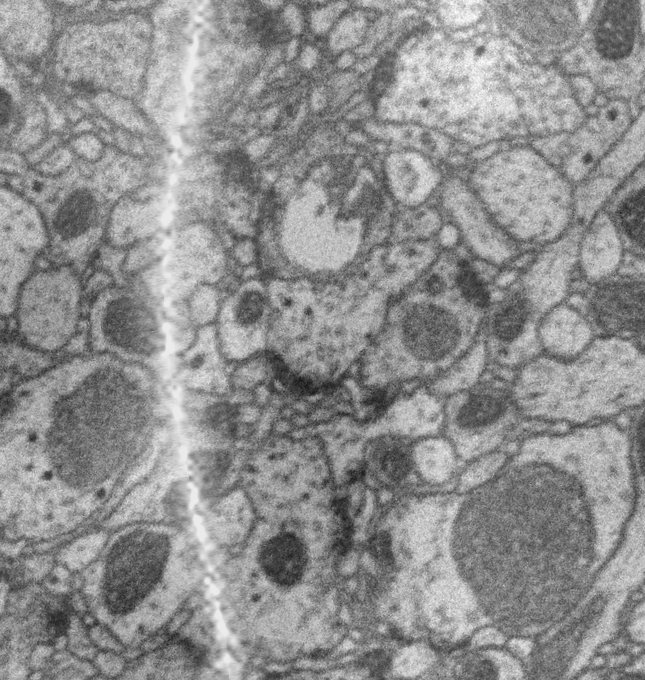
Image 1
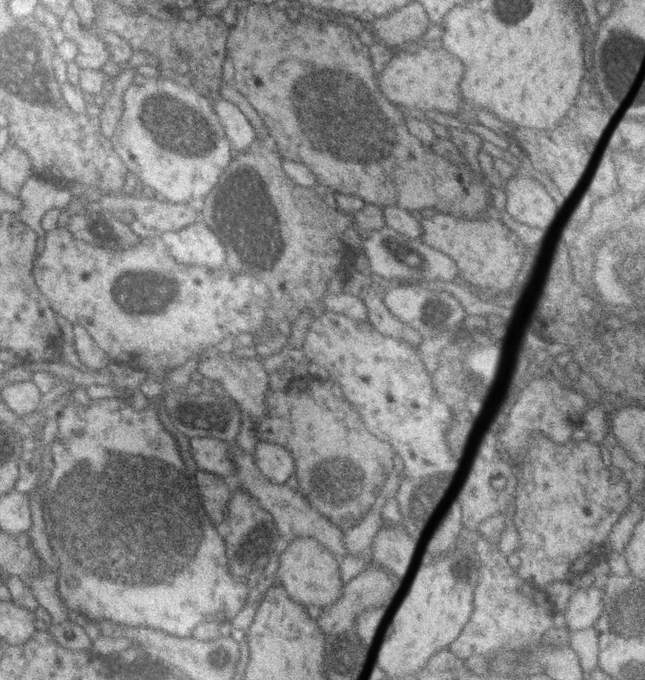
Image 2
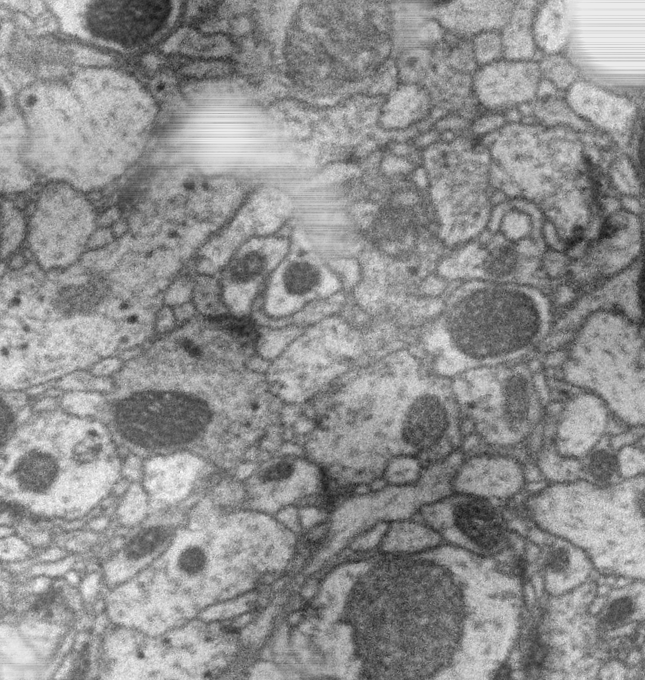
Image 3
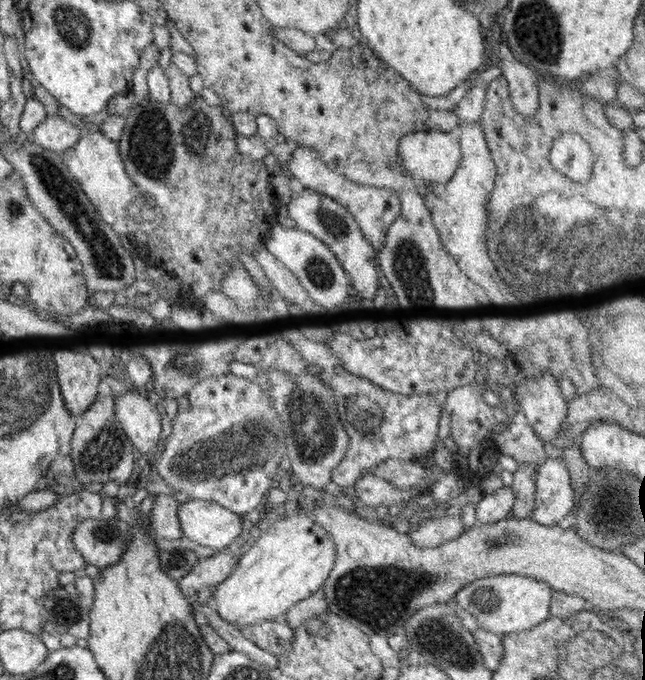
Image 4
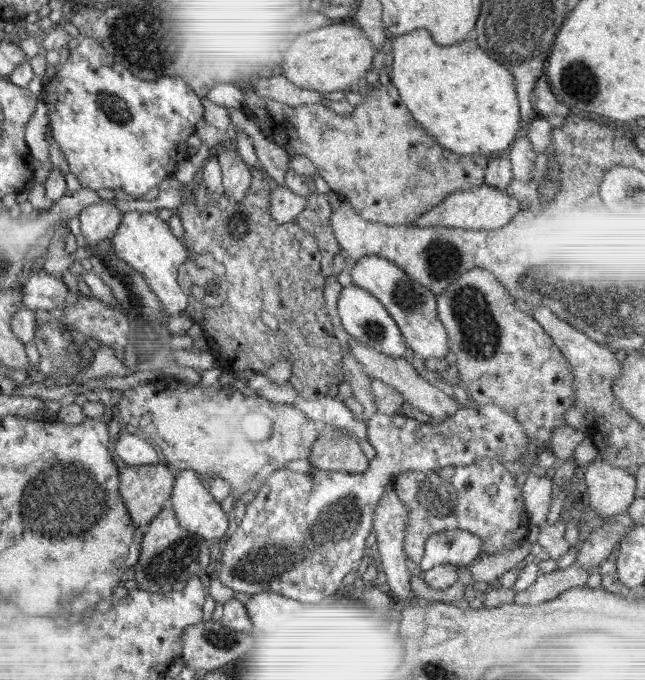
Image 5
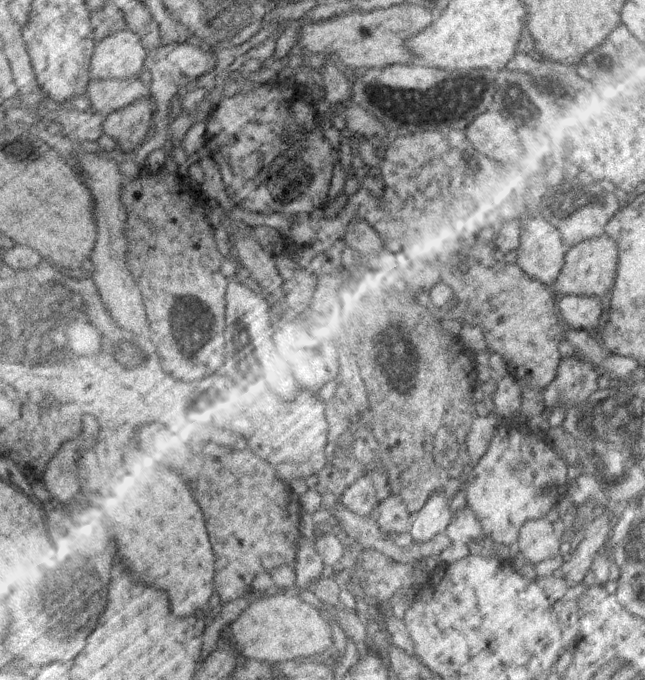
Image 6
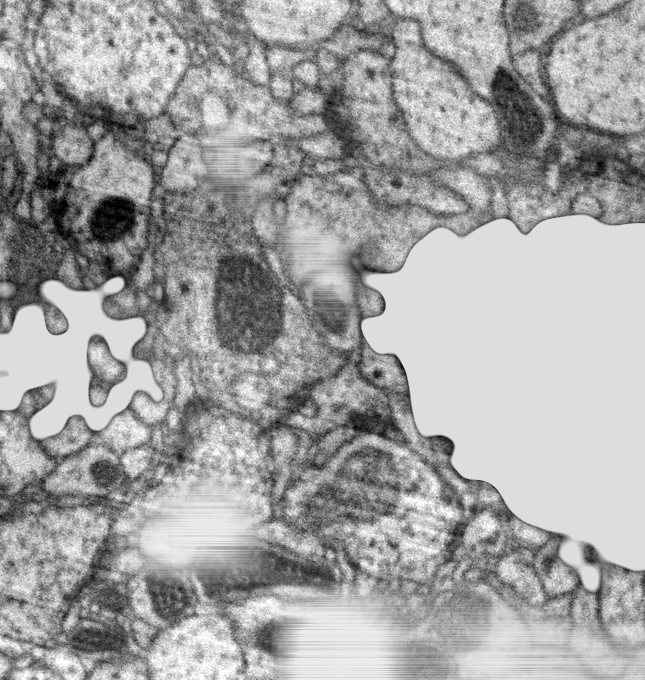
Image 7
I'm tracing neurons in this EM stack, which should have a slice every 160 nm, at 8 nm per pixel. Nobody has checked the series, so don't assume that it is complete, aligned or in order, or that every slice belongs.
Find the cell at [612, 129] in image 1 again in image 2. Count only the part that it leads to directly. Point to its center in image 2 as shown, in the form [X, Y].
[509, 614]

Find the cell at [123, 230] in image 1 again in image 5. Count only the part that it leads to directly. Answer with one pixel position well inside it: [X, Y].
[484, 208]

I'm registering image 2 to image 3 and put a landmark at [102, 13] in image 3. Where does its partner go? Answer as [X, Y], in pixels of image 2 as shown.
[622, 55]

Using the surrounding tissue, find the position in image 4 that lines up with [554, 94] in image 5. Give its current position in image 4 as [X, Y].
[509, 49]

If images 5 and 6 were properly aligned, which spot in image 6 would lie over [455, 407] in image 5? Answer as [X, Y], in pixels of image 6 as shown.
[240, 264]

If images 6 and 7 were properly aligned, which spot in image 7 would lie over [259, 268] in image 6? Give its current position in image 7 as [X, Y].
[388, 378]

